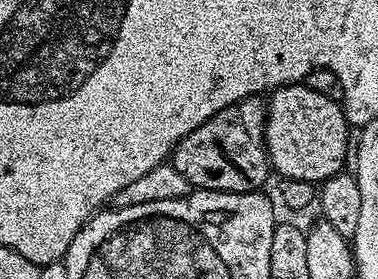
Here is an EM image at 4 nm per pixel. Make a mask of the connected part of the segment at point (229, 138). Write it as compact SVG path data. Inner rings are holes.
M262 95L247 96L233 106L225 106L213 118L201 122L197 130L177 142L173 163L185 174L192 189L208 192L258 192L267 175L272 175L267 156L267 106Z

